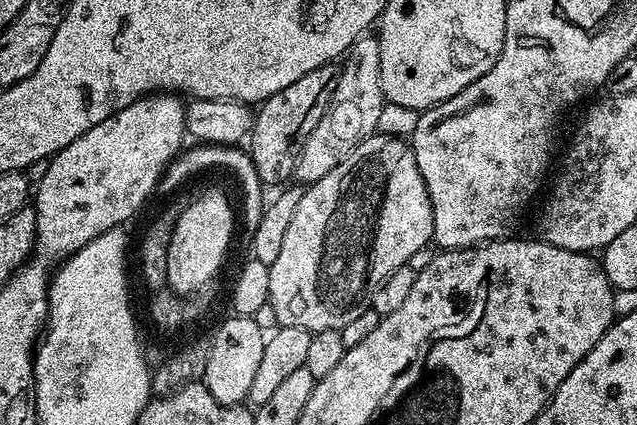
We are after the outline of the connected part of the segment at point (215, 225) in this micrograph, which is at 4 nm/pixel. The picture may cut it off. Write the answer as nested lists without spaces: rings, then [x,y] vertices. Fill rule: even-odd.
[[[207,190],[200,198],[184,205],[179,219],[175,222],[172,240],[169,242],[168,280],[176,294],[192,296],[217,277],[223,266],[223,257],[227,254],[227,245],[231,242],[231,233],[237,224],[237,214],[231,211],[231,202],[219,190]]]

